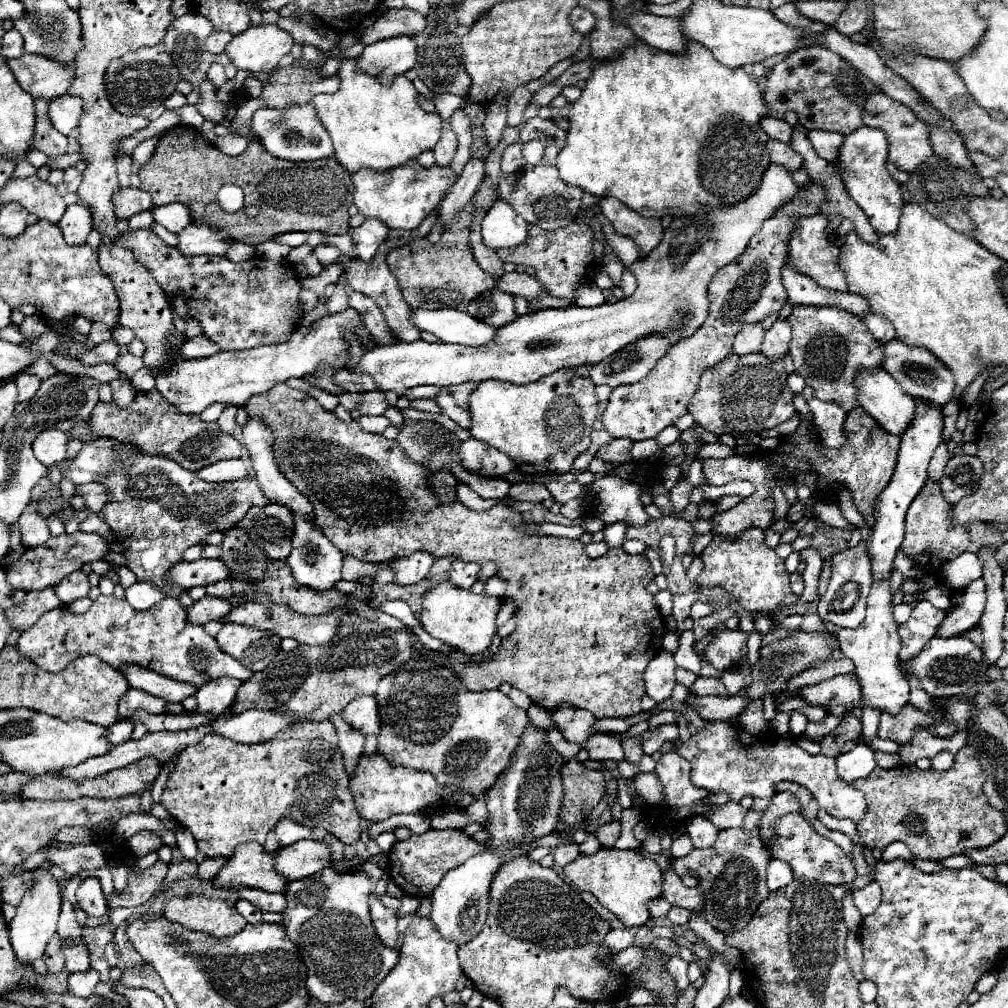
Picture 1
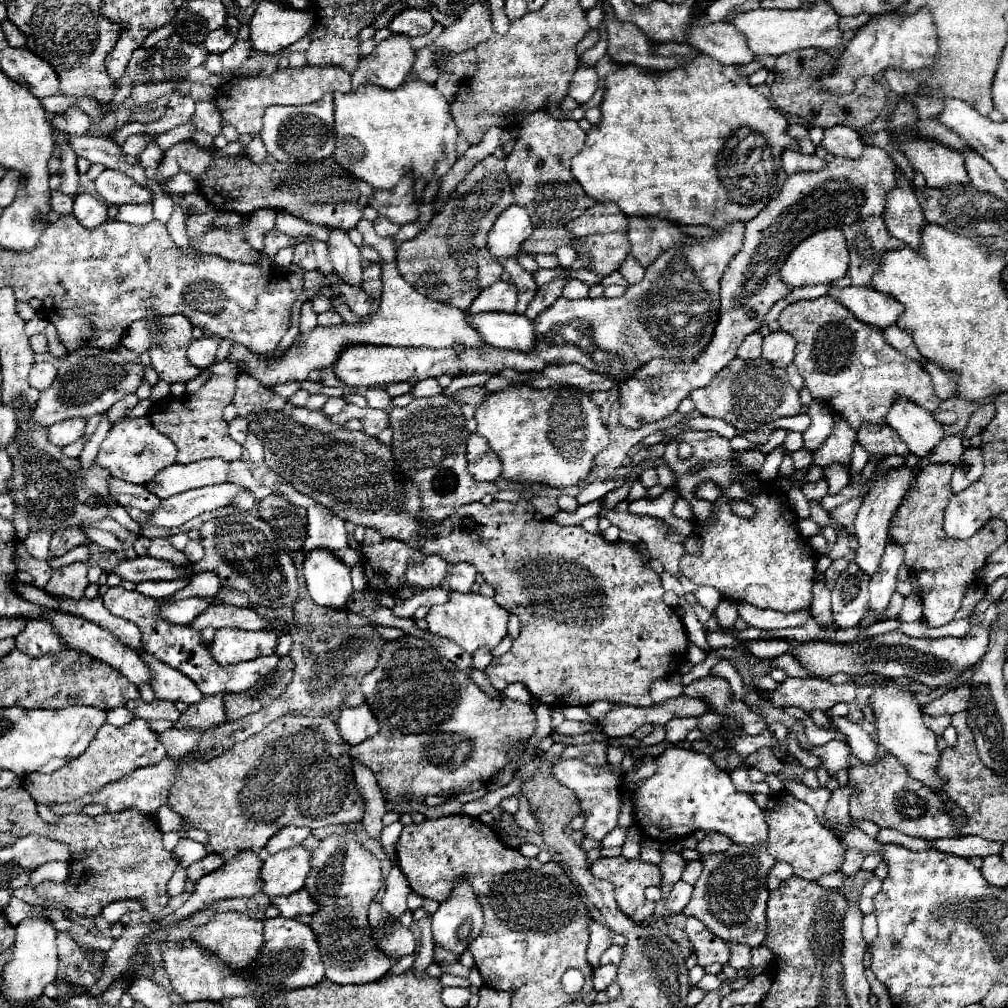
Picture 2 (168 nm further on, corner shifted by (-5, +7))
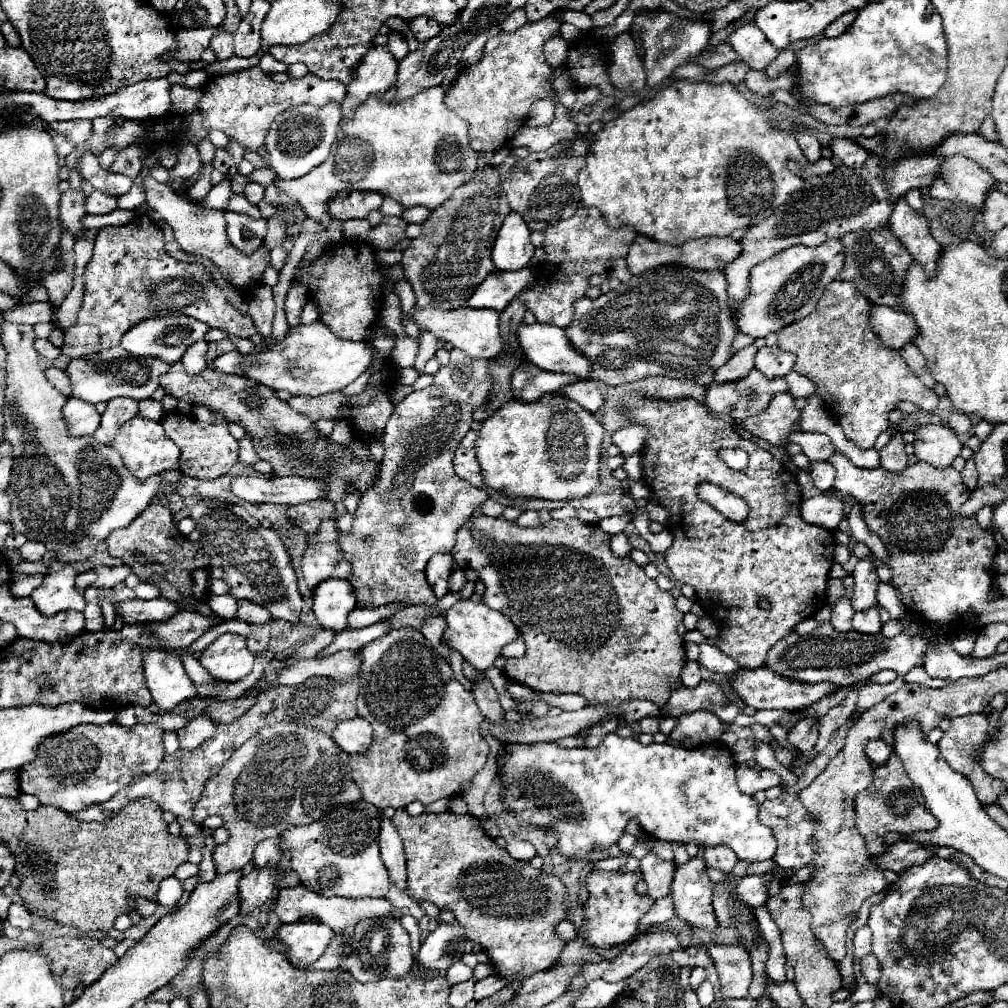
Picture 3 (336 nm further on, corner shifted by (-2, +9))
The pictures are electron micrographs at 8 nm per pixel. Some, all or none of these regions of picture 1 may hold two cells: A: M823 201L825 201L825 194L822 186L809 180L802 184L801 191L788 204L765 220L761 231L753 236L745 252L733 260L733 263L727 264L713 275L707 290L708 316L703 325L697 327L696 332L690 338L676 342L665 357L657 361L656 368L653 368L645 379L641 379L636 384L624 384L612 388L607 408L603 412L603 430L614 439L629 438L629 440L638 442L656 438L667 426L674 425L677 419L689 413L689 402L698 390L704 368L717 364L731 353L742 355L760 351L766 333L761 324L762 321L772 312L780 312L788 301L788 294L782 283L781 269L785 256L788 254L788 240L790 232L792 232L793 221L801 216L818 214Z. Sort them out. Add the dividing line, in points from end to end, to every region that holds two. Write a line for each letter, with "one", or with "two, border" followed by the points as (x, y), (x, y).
A: two, border (761, 322), (747, 322), (740, 328), (734, 336), (731, 346), (732, 352)

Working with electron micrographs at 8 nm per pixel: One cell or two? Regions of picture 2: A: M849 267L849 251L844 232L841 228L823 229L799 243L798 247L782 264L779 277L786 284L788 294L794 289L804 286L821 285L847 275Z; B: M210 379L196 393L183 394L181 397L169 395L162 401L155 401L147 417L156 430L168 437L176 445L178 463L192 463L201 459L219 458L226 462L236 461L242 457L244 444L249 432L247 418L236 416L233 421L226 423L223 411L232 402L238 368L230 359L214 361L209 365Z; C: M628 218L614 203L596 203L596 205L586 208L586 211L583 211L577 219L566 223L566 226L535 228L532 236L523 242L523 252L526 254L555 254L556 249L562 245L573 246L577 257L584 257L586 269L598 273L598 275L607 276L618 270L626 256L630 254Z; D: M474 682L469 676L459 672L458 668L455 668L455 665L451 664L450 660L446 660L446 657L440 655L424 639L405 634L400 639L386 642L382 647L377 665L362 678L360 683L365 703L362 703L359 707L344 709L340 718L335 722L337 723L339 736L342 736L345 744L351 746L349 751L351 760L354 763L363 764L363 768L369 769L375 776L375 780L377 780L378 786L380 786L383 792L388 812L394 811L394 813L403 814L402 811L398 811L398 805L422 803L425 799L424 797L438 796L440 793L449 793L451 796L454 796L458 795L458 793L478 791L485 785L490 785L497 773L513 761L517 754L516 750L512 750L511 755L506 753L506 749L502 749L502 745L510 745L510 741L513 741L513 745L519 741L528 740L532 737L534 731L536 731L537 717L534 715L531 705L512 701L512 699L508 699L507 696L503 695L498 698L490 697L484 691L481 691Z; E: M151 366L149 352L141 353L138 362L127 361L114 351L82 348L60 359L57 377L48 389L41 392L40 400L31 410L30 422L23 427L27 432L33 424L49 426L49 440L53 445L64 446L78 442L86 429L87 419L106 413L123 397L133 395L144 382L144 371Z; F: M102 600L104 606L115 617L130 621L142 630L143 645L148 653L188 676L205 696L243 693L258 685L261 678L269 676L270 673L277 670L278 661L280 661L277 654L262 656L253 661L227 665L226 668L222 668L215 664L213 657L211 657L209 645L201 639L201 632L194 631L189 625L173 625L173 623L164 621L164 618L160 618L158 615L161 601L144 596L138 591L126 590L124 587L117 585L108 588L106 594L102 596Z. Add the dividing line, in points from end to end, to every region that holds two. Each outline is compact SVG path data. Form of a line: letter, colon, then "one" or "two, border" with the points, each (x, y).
A: one
B: two, border (229, 424), (228, 433), (243, 446)
C: two, border (566, 226), (565, 228), (569, 234), (578, 242), (572, 245)
D: two, border (365, 703), (378, 723), (378, 730), (372, 736), (351, 746)
E: two, border (86, 420), (83, 416), (74, 416), (58, 420), (49, 426)
F: one

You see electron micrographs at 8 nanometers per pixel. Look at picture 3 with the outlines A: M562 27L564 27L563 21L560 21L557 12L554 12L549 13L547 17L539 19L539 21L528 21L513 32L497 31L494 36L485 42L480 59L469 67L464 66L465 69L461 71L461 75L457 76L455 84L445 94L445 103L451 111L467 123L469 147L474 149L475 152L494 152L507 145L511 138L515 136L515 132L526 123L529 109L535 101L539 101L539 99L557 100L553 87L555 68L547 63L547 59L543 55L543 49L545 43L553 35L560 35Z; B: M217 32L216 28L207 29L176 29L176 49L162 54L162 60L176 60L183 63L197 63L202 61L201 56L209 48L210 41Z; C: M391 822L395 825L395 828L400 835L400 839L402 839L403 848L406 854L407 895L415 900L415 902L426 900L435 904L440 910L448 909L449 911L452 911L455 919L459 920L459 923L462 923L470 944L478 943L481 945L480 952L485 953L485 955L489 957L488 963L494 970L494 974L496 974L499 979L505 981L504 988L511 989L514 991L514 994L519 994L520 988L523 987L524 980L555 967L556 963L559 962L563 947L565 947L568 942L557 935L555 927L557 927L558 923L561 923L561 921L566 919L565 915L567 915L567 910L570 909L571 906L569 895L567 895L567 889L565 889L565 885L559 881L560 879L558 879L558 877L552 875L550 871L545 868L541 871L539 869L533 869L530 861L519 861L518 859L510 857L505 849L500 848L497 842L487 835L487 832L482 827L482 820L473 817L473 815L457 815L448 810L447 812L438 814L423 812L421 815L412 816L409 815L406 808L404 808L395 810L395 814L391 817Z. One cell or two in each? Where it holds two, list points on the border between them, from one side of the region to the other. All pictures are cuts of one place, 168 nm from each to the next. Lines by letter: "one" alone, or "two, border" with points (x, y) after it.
A: one
B: one
C: one

